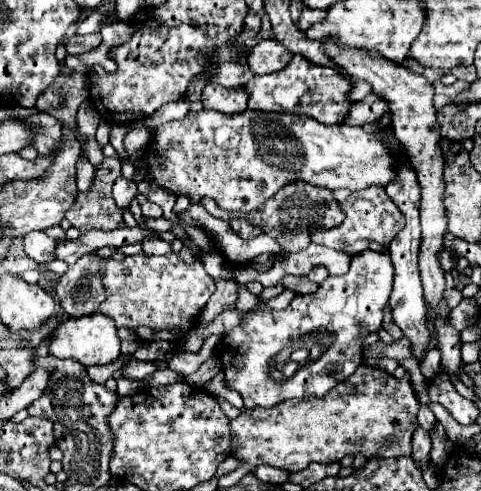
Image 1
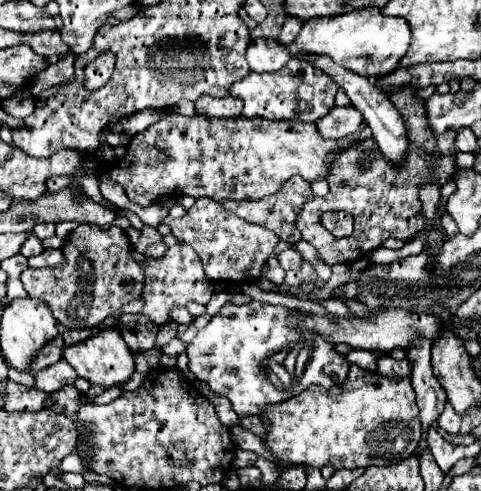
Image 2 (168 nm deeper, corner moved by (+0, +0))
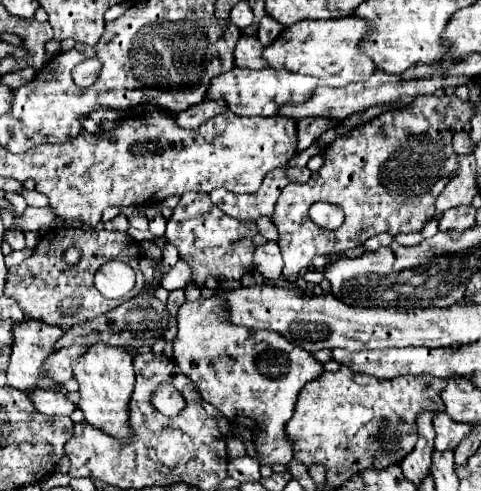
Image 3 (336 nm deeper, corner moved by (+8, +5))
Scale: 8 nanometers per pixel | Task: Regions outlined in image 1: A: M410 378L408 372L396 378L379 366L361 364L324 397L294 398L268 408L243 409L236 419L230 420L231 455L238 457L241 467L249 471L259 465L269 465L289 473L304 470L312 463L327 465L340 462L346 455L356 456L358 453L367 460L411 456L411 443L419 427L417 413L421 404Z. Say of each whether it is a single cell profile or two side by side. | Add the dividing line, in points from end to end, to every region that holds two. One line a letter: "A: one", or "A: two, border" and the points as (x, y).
A: one

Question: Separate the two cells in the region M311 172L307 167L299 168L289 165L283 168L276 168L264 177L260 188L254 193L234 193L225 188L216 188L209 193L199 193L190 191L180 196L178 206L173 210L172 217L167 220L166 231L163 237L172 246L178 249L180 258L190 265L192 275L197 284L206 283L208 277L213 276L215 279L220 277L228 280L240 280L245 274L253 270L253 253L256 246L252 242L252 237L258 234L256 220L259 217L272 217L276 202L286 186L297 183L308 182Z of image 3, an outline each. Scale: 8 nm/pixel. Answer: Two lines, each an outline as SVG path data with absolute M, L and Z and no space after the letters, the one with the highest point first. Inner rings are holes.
M286 165L268 172L254 193L234 193L225 188L216 188L209 192L209 196L215 206L233 218L256 221L263 215L272 217L283 188L294 183L306 183L310 175L307 167Z
M190 191L180 196L178 206L167 220L163 237L178 249L180 258L190 265L197 284L206 283L208 277L240 280L253 270L256 246L252 237L258 234L255 221L240 220L222 212L212 202L209 193Z

